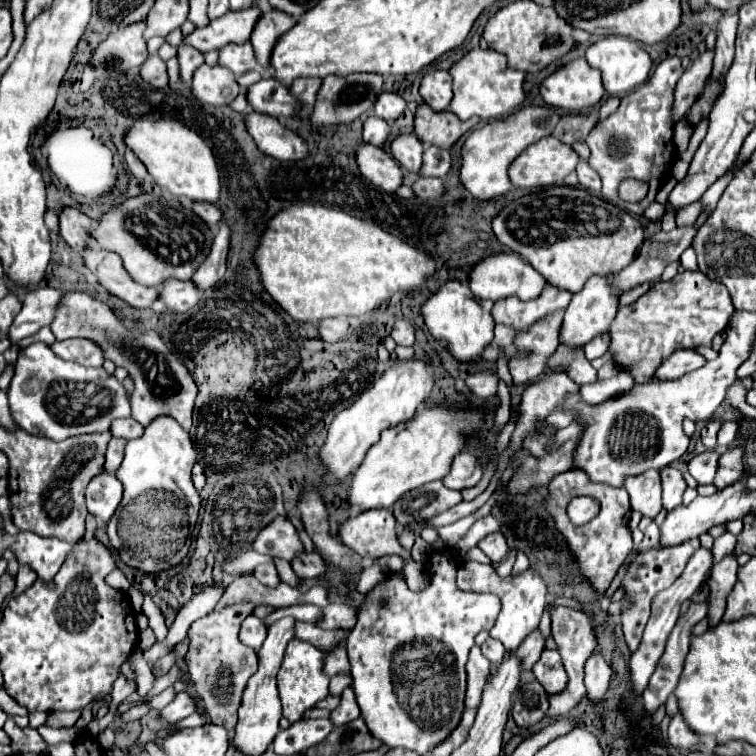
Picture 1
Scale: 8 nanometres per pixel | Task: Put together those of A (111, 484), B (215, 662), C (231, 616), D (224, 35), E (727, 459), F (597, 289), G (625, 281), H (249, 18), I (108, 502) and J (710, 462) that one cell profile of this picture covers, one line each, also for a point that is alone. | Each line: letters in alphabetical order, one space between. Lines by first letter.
A I
B C
D H
E
F
G
J

